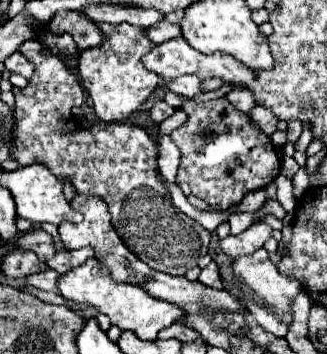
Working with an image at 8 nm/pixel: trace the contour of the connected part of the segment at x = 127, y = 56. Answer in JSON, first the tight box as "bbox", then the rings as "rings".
{"bbox":[79,24,159,122],"rings":[[[97,24],[105,40],[97,48],[89,48],[79,58],[79,82],[93,100],[93,110],[103,122],[125,122],[137,112],[159,86],[159,76],[145,70],[141,58],[155,44],[147,37],[147,30],[133,24]]]}

